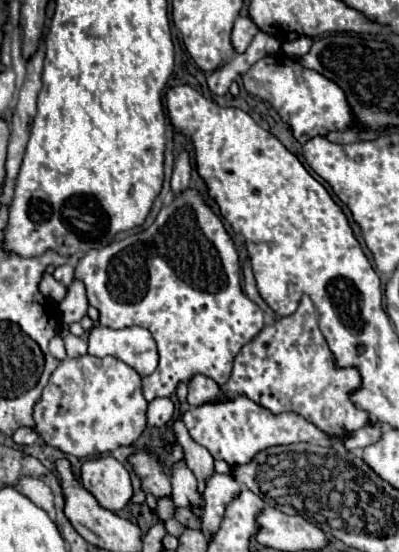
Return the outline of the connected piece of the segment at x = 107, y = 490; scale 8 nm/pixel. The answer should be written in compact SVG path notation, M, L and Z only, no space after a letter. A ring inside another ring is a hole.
M113 457L89 459L81 467L83 487L95 495L99 505L107 511L121 511L133 497L129 471Z

